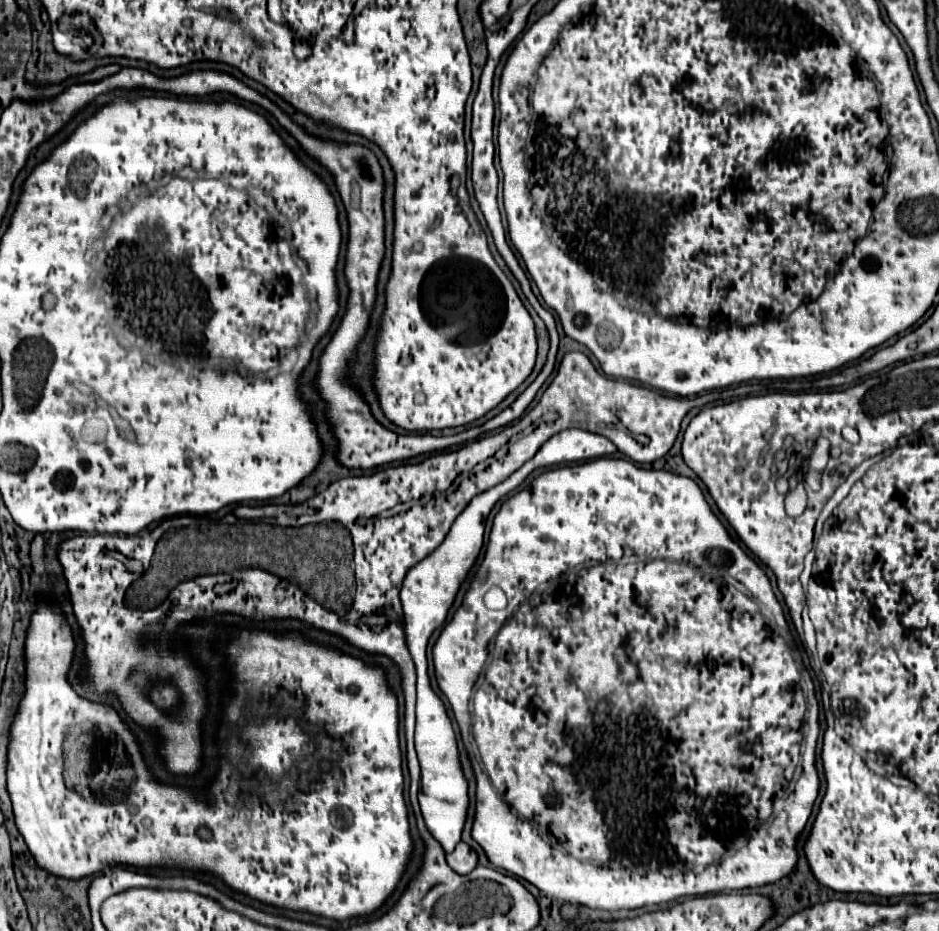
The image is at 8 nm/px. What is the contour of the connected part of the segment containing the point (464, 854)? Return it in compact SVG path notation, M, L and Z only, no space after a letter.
M463 841L457 843L455 851L449 853L445 859L447 859L447 865L459 875L469 875L477 867L477 853Z

